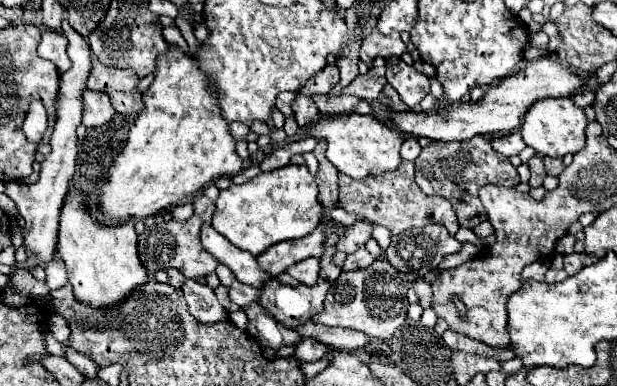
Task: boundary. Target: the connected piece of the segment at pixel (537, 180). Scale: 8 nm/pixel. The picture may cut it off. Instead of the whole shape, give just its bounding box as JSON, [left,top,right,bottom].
[527,156,547,188]

